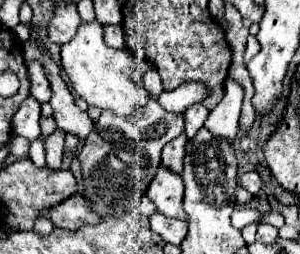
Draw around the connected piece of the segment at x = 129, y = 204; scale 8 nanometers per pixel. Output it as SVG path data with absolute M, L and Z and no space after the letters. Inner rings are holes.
M151 98L137 116L121 118L113 112L103 112L91 134L83 140L83 152L79 154L85 180L83 194L91 202L91 206L95 206L95 210L99 210L101 216L135 208L139 204L139 198L147 192L147 186L161 164L161 148L181 132L183 116L163 110L155 98ZM107 156L117 156L123 164L127 164L125 170L101 170L105 166Z

